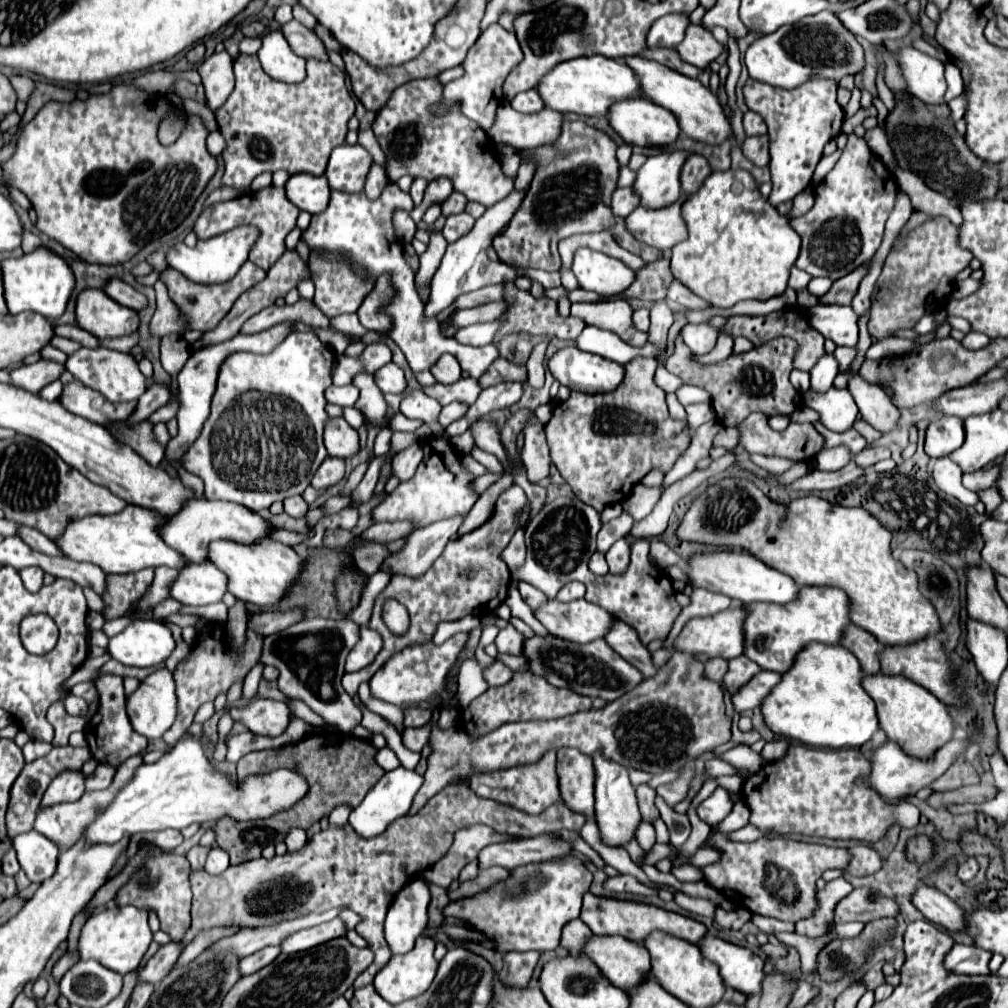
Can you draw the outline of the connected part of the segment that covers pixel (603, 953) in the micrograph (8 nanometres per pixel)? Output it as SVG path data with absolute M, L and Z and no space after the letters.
M596 937L588 941L588 959L592 959L604 977L622 991L636 989L650 971L650 955L644 945L624 941L624 937Z

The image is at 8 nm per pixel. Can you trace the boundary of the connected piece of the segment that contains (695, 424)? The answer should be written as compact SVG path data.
M696 403L696 405L688 405L686 407L686 415L688 415L688 425L692 429L698 429L702 423L714 421L716 413L712 409L710 403Z

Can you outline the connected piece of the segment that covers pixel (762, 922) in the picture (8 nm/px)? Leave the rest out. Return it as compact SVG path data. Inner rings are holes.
M752 915L752 923L758 925L764 933L782 933L782 931L794 933L794 923L782 923L770 917L762 917L762 915Z

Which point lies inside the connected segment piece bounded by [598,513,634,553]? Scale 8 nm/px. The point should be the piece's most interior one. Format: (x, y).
(610, 533)

